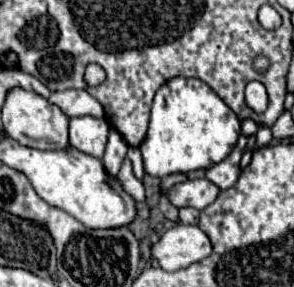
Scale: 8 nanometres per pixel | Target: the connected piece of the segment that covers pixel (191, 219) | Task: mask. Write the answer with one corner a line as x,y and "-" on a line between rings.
181,207
179,209
179,221
185,225
195,225
199,221
199,211
193,207

